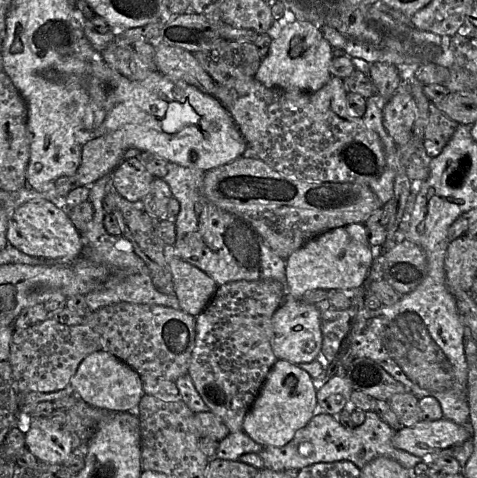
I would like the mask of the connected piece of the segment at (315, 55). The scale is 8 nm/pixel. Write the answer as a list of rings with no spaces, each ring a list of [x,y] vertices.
[[[295,20],[294,22],[291,22],[290,24],[284,26],[281,29],[278,30],[274,29],[274,35],[272,35],[272,43],[270,46],[270,50],[268,54],[262,59],[261,64],[254,78],[268,88],[278,88],[285,91],[315,92],[319,90],[321,87],[323,87],[327,83],[327,81],[331,78],[330,66],[333,59],[333,55],[332,55],[332,46],[323,37],[323,34],[319,29],[320,26],[321,25],[319,24],[314,24],[308,21]]]

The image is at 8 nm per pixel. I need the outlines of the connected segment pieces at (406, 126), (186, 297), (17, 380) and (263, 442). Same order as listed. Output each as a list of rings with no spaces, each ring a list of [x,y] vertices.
[[[400,68],[401,86],[382,106],[383,125],[397,146],[409,142],[417,117],[416,103],[408,85],[403,82],[402,72]]]
[[[169,247],[167,262],[172,272],[175,296],[180,310],[196,317],[206,307],[218,285],[204,271],[171,253],[173,248]]]
[[[49,317],[23,329],[14,330],[8,362],[12,368],[11,385],[18,394],[49,393],[64,389],[79,364],[88,355],[101,350],[99,335],[88,325],[67,326]]]
[[[277,359],[243,419],[242,431],[262,447],[286,445],[316,414],[316,392],[306,371],[286,360]]]

